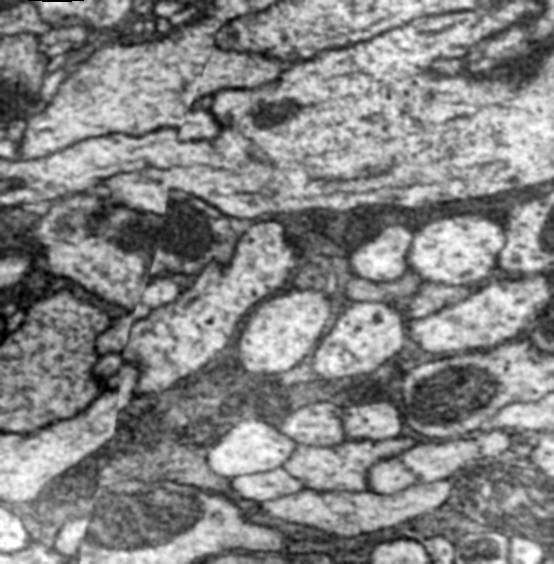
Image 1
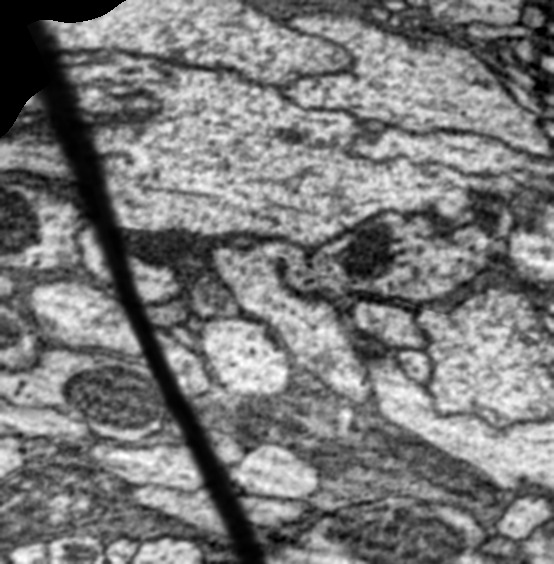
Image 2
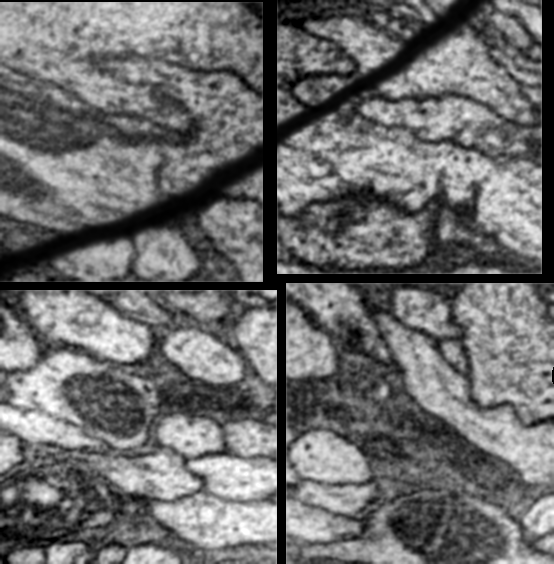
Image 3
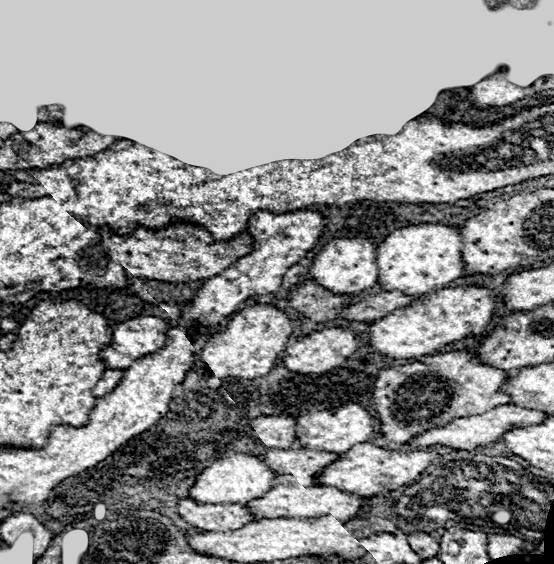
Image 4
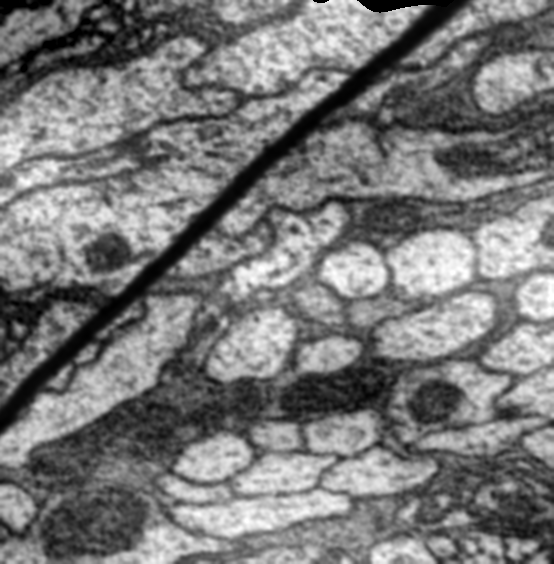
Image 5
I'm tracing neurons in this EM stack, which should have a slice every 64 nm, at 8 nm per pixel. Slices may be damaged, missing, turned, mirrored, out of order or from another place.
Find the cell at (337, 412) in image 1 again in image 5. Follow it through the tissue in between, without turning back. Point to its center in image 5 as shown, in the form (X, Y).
(268, 436)

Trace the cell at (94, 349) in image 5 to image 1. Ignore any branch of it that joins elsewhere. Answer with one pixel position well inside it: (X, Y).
(110, 366)

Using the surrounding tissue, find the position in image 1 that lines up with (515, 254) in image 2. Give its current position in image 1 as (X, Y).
(43, 261)

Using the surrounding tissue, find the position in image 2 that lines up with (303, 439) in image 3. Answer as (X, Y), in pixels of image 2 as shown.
(258, 457)

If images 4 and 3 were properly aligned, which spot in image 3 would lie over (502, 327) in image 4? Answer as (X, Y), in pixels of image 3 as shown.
(26, 325)

